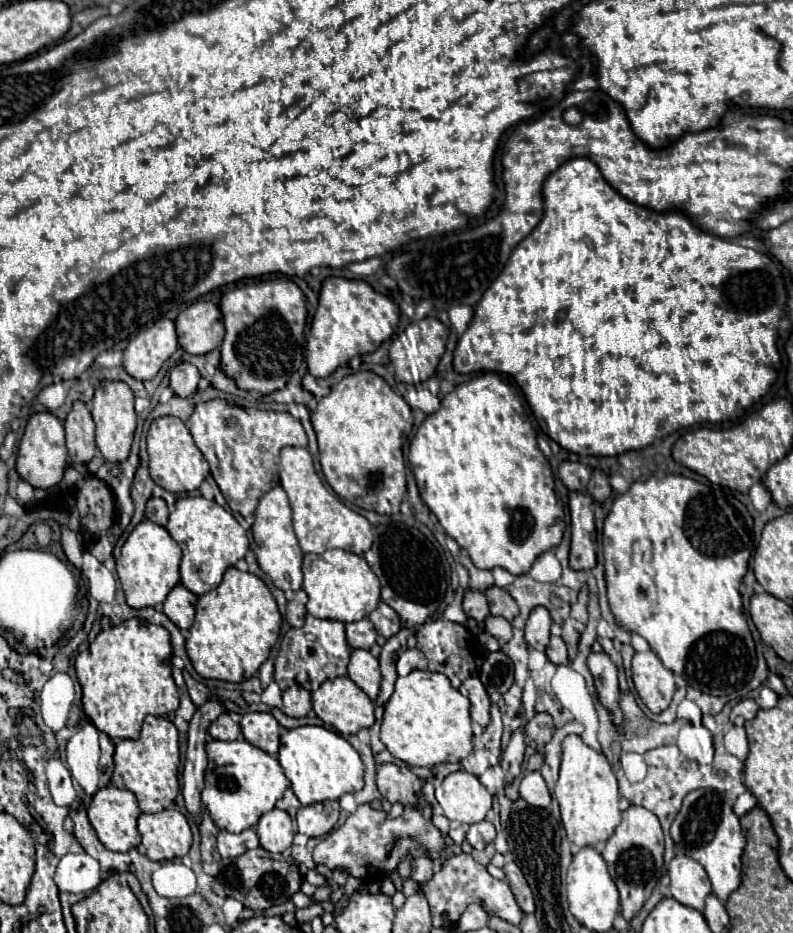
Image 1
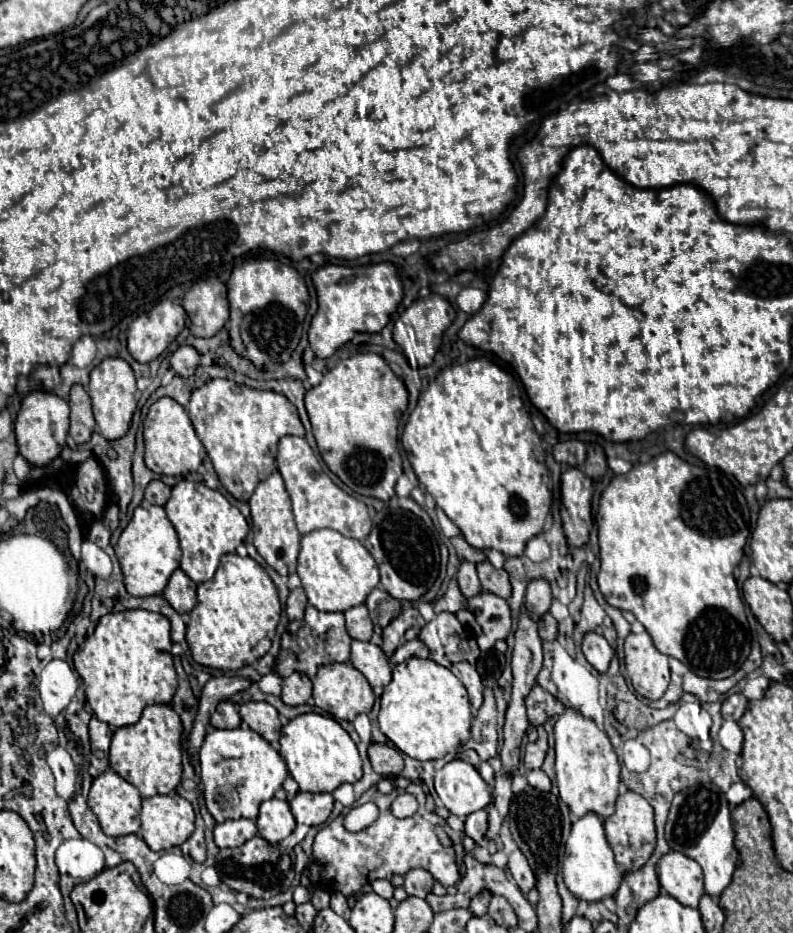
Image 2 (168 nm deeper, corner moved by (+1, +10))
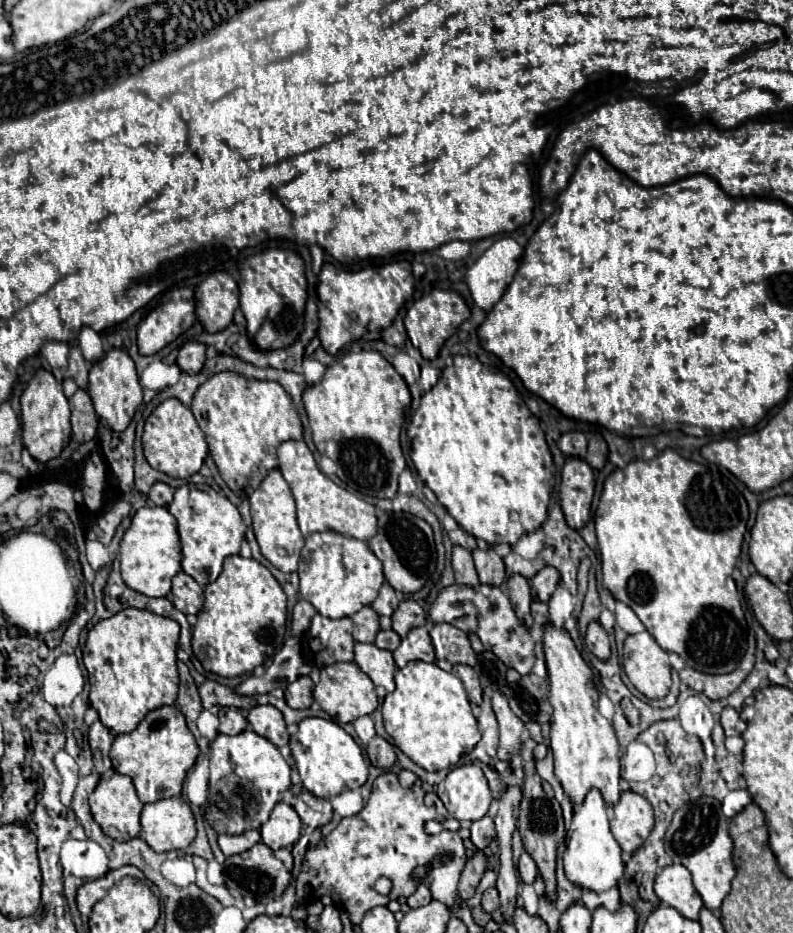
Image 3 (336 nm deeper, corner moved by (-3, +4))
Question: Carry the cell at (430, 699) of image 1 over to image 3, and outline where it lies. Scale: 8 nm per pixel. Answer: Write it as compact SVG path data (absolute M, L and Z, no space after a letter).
M411 661L407 667L397 669L395 673L395 691L387 693L383 701L383 723L385 731L393 737L393 743L419 767L425 771L439 771L447 769L459 763L463 755L473 751L473 747L479 743L481 733L477 729L477 721L471 713L471 703L467 699L465 687L459 677L453 673L447 673L439 669L435 663L425 663L425 661Z

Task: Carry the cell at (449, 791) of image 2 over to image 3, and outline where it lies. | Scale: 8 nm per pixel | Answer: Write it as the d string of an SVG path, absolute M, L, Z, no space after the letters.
M473 763L451 769L437 785L436 794L457 821L477 821L485 817L493 801L481 767Z

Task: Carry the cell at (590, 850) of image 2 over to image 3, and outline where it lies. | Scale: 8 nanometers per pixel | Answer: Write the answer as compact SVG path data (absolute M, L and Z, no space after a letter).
M591 789L583 805L577 807L573 813L571 829L567 831L567 849L563 853L563 863L565 875L573 885L581 889L591 889L595 893L615 887L617 881L623 877L625 865L621 859L621 847L609 829L607 805L597 789Z

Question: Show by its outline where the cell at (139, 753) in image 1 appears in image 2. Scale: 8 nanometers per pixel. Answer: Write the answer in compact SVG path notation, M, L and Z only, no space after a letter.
M151 705L143 709L135 725L119 727L111 739L109 767L125 781L135 785L141 797L167 795L181 783L181 737L183 725L169 705Z

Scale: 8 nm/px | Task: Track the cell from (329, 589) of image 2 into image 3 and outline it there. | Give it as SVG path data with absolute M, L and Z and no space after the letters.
M333 531L315 533L305 539L297 573L301 597L307 599L319 615L329 619L349 617L371 605L385 581L383 565L365 541L351 539Z

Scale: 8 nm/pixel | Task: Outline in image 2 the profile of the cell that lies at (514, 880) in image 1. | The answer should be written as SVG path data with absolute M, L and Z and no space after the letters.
M515 849L509 857L509 871L523 893L529 893L529 889L535 887L535 875L527 863L527 857L519 849Z

